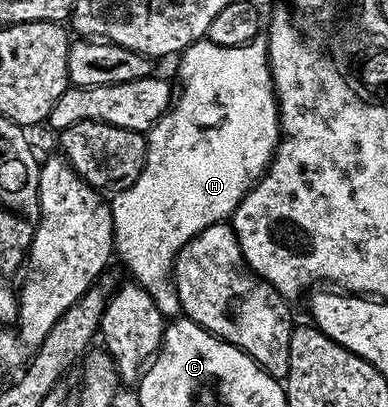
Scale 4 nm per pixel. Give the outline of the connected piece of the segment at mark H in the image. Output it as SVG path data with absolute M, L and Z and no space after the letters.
M256 37L244 46L225 48L206 40L194 42L178 55L179 61L179 82L183 87L179 90L179 99L172 101L162 116L155 122L155 127L147 134L147 159L141 176L129 188L118 191L110 199L111 215L113 216L113 232L115 233L114 253L127 264L127 270L132 279L153 296L153 304L158 306L168 305L168 301L176 299L175 283L173 281L173 263L176 254L183 249L183 245L193 236L197 236L205 228L213 224L230 219L231 213L237 208L237 204L243 199L252 186L262 178L271 159L275 156L275 147L281 141L279 128L279 104L275 101L275 88L271 84L271 69L267 66L267 42L262 37Z

